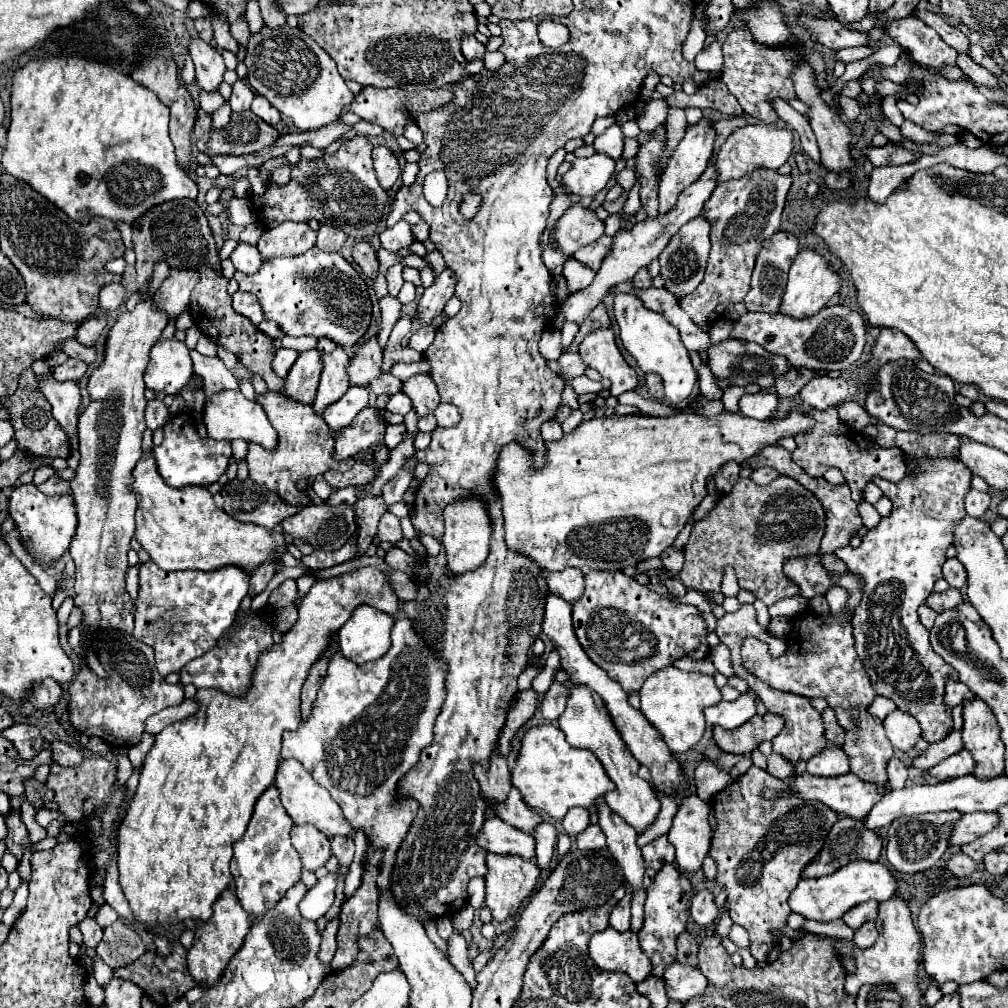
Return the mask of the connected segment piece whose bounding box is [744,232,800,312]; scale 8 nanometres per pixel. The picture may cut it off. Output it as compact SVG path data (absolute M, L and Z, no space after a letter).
M776 232L774 236L770 236L764 242L764 248L758 254L756 268L754 268L754 274L752 274L750 292L744 298L744 304L750 312L778 312L780 296L782 296L784 284L788 280L788 270L790 270L794 258L798 256L798 250L800 250L798 240L788 232Z

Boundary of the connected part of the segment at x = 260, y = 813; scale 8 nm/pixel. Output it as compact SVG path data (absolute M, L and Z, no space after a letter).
M270 786L256 800L254 814L244 838L234 844L234 858L230 864L234 876L234 892L252 920L260 920L282 900L286 890L300 880L300 856L290 844L292 826L294 822L280 802L280 792Z

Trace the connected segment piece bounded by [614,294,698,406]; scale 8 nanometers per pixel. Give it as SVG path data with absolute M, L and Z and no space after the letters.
M616 294L614 318L620 328L622 346L636 358L640 370L644 374L658 374L662 378L666 402L676 406L690 400L698 384L698 372L694 370L688 350L684 348L676 328L672 328L672 324L668 324L660 314L644 308L642 300L634 294Z

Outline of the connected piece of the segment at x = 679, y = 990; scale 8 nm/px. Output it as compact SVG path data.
M678 962L672 964L668 972L664 972L664 982L668 998L678 1000L680 1004L686 1004L696 996L702 996L708 986L706 976L698 968L688 968Z

